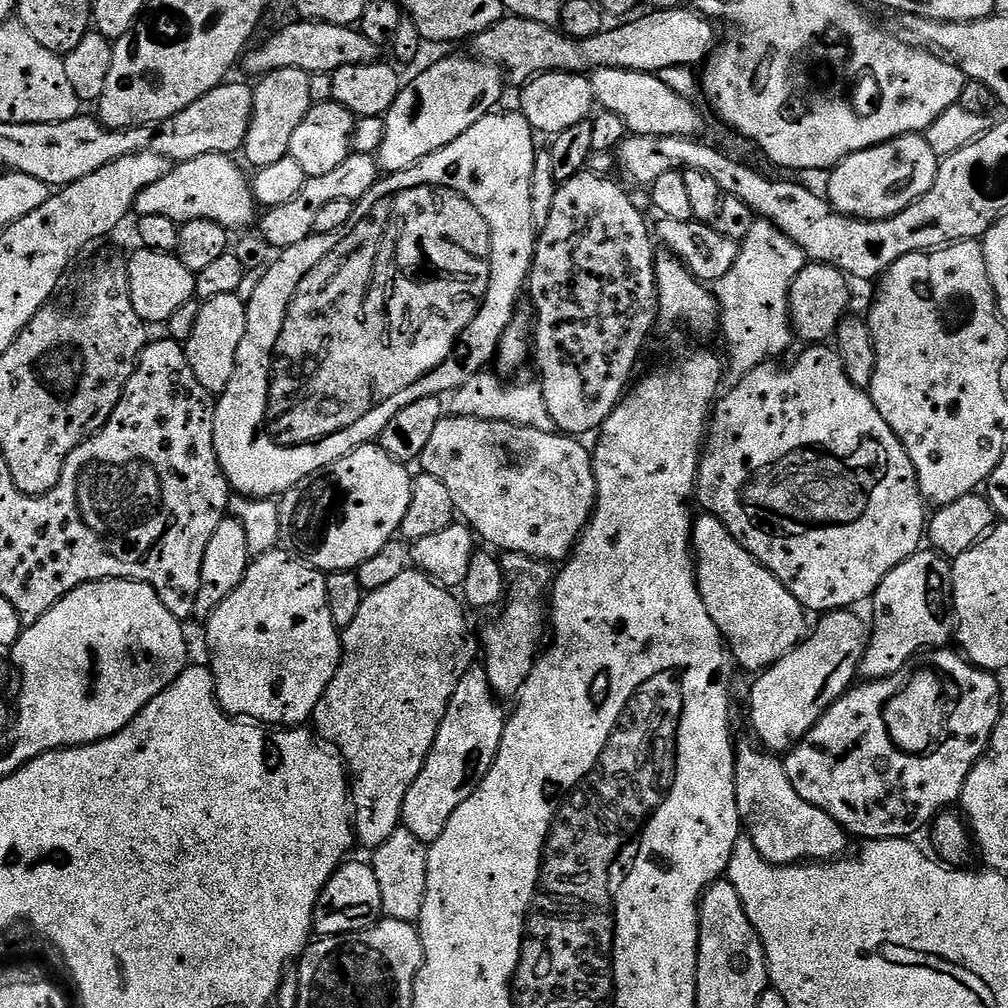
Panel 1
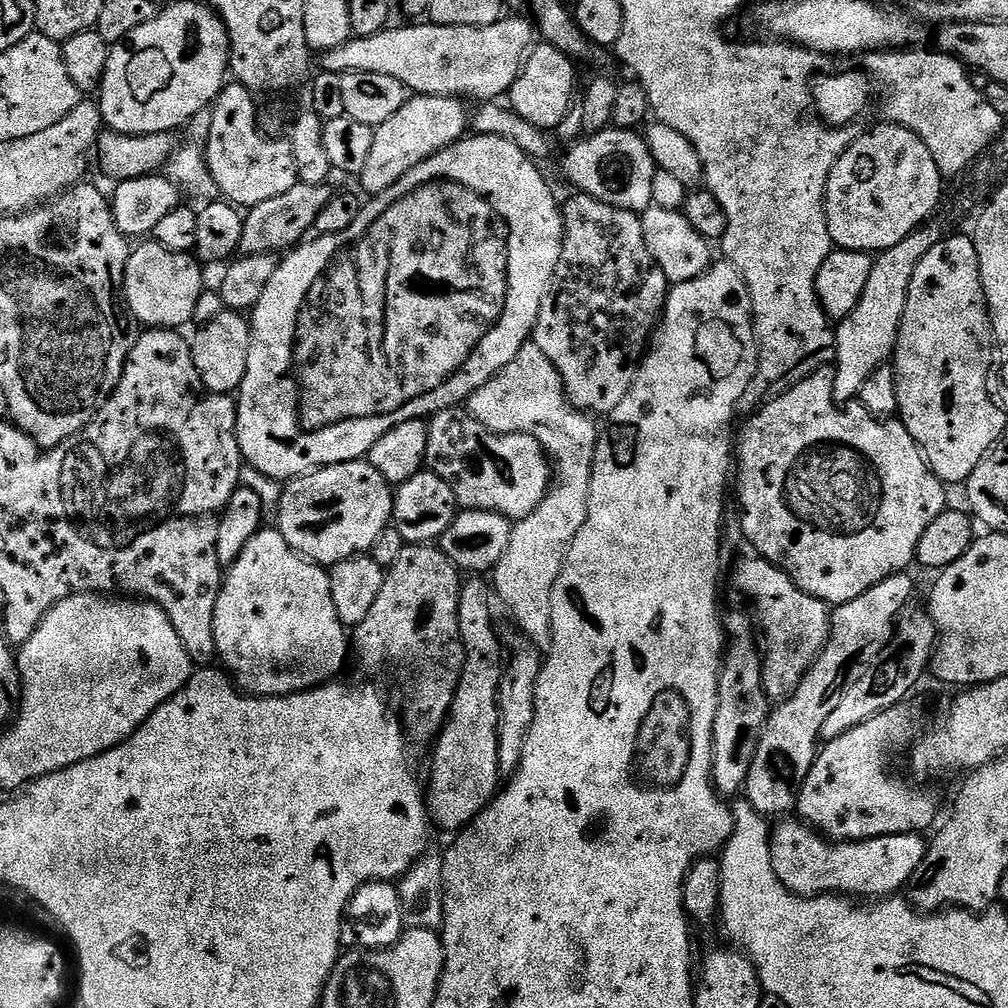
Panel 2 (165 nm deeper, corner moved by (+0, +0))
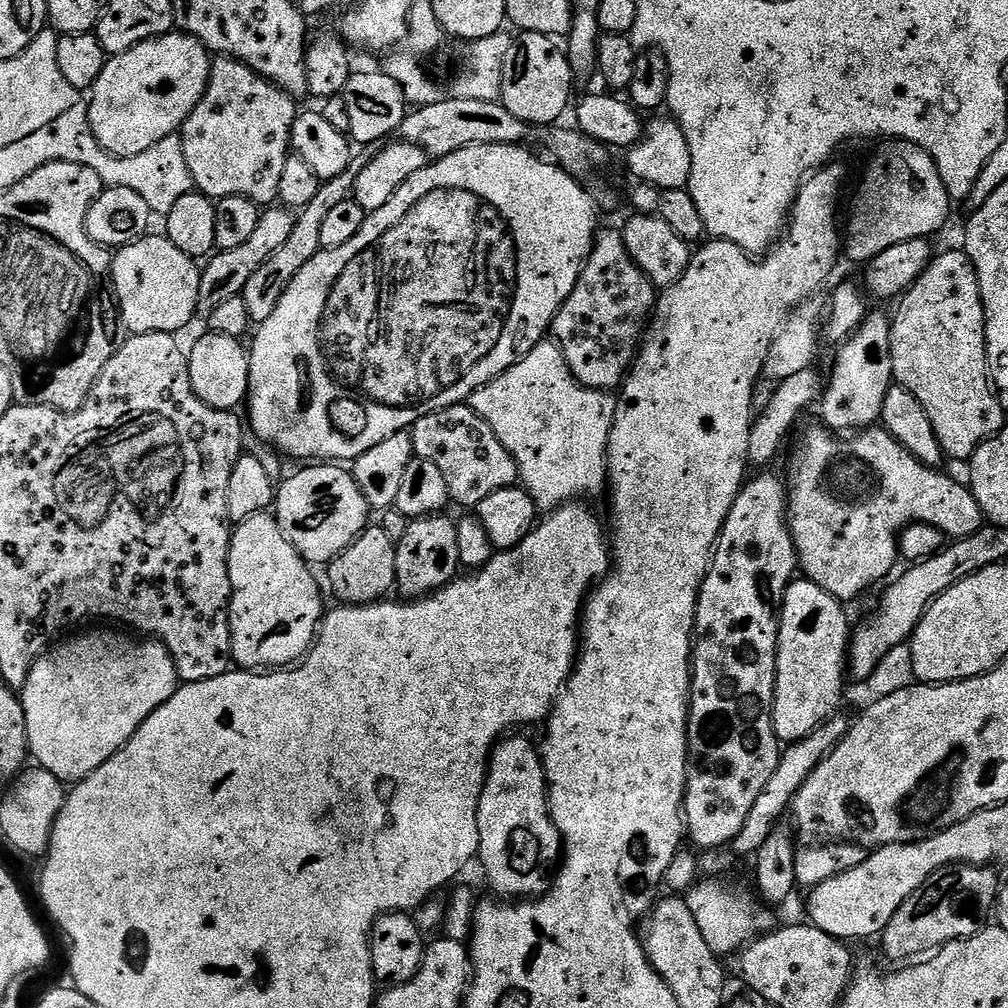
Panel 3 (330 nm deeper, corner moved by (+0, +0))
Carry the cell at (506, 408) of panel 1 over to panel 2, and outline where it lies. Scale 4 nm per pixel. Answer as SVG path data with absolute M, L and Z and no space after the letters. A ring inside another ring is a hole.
M534 342L524 344L522 350L514 354L514 362L510 362L510 366L494 374L494 378L490 378L486 386L474 390L472 397L466 401L466 411L482 426L500 433L501 436L526 434L534 438L542 446L544 455L551 458L550 467L554 479L547 494L542 498L538 510L534 510L534 514L512 524L506 554L502 554L502 558L490 573L491 587L499 603L501 600L512 611L512 616L520 627L517 629L527 636L530 642L534 642L536 648L547 650L552 647L552 587L562 570L564 559L570 550L570 542L574 542L574 534L578 534L578 530L582 530L586 522L598 427L596 428L595 422L592 421L595 419L589 413L581 412L568 401L564 383L554 370L554 364L550 362L550 358L546 358L546 354L542 354L542 350L538 350Z

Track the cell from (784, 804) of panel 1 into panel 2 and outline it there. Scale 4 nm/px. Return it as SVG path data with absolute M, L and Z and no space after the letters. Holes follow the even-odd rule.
M784 818L771 829L772 865L778 882L796 896L839 894L849 898L892 898L918 870L926 851L920 834L894 834L873 840L833 842L796 818Z

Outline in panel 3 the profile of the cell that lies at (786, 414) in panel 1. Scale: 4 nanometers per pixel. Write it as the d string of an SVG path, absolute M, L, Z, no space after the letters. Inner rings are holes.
M823 426L810 429L797 442L792 452L792 465L786 475L788 529L802 572L804 568L803 575L822 586L822 590L834 599L849 602L858 599L879 580L887 581L893 575L892 567L898 564L900 533L909 524L929 524L948 538L979 532L985 518L971 487L960 485L936 471L940 470L914 458L880 426L861 430L847 438L841 438Z

